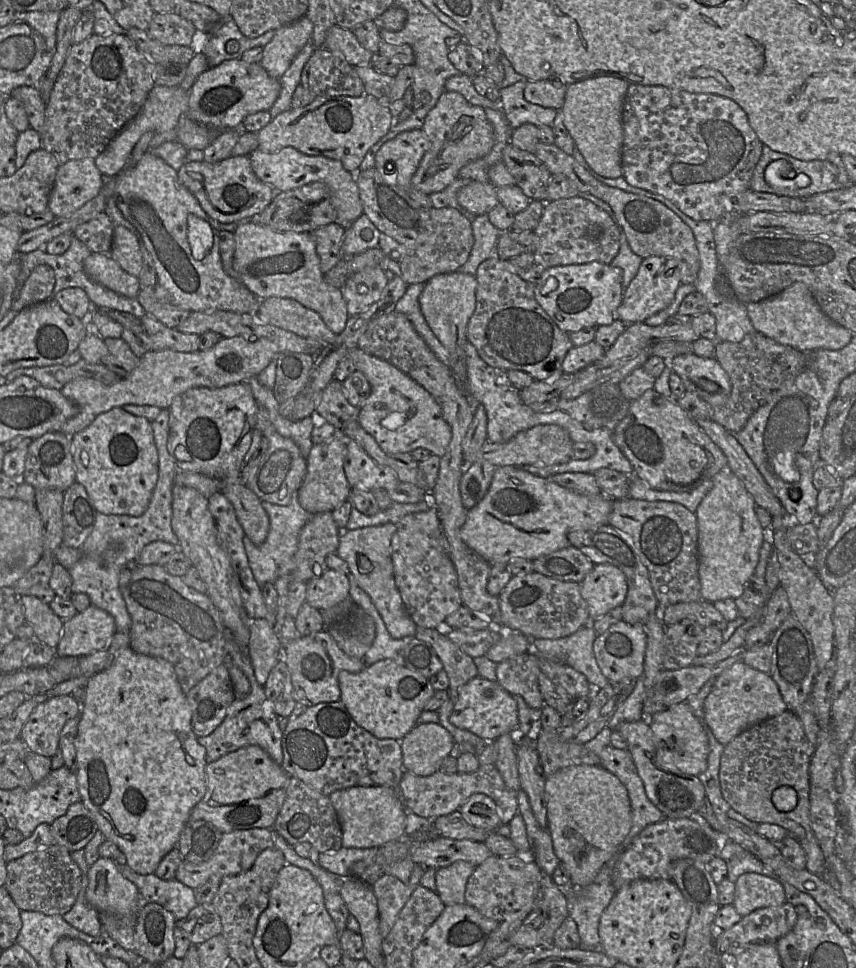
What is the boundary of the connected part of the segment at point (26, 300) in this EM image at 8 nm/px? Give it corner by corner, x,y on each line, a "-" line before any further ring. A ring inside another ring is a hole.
45,264
36,266
25,281
20,296
13,301
11,310
21,310
51,299
55,286
54,270

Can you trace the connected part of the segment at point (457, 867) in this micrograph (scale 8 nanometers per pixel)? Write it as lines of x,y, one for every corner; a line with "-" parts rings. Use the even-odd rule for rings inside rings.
456,861
436,870
435,892
445,906
465,903
466,884
474,868
469,862

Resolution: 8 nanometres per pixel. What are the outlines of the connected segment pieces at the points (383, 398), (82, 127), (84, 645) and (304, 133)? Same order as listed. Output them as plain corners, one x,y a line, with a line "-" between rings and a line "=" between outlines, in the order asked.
359,347
350,350
349,357
371,386
371,394
359,410
358,421
381,449
388,453
411,453
417,448
425,448
433,455
444,456
452,432
434,397
397,367
=
95,33
90,35
84,41
78,44
72,44
61,71
57,75
53,90
51,91
49,101
46,104
45,125
40,134
42,148
51,153
58,161
63,164
69,160
79,160
84,158
95,159
108,145
111,139
139,112
143,106
154,83
155,63
142,54
131,39
126,34
111,34
109,36
100,36
=
91,605
64,620
61,639
56,647
59,657
85,656
105,649
116,633
114,617
=
372,95
317,96
304,107
278,114
257,131
258,149
275,153
284,147
293,147
303,154
338,160
354,174
359,171
367,151
388,133
392,119
388,106
380,104

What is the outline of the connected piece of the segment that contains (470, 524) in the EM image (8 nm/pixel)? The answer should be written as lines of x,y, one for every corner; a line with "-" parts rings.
499,466
485,497
468,510
460,534
463,542
491,565
514,560
533,561
570,546
567,538
570,531
609,524
614,500
617,499
603,493
577,493
520,466

